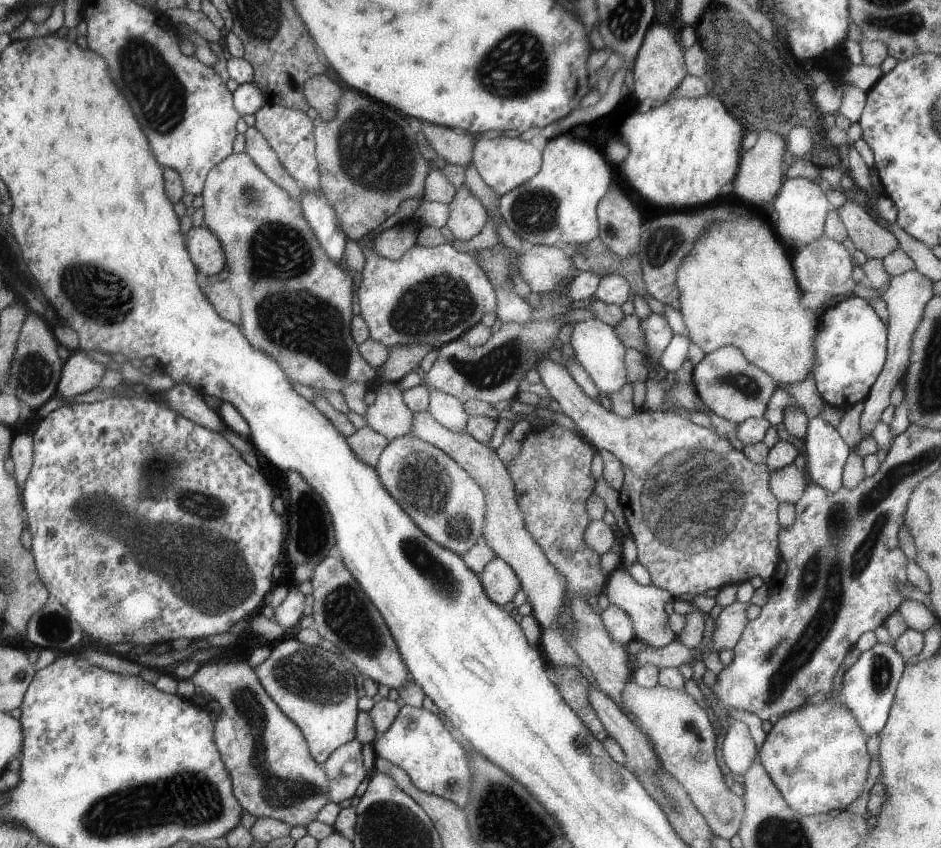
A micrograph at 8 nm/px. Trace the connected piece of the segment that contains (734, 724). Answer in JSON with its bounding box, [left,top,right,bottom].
[722,720,758,776]

